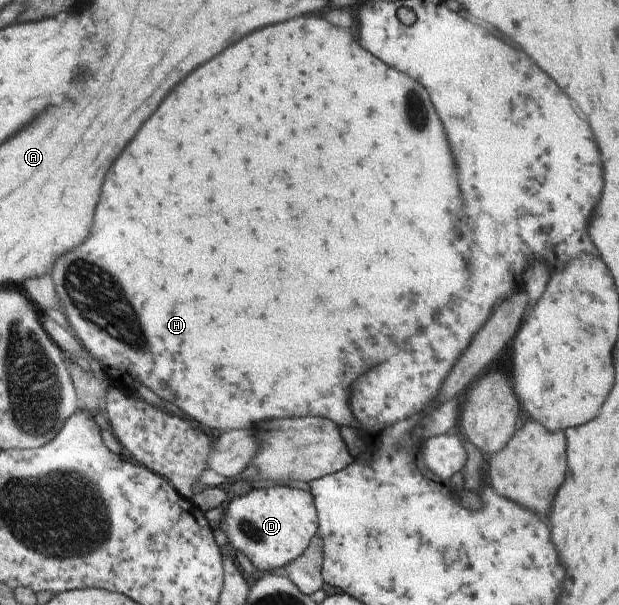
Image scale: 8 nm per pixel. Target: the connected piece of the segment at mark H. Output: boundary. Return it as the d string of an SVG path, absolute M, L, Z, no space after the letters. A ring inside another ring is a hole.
M303 16L303 18L295 18L295 20L289 20L289 22L283 22L283 24L277 24L277 26L269 26L269 28L263 28L263 30L257 30L257 32L253 32L253 34L249 34L249 36L247 36L247 38L243 38L243 40L241 40L241 42L237 42L237 44L235 44L235 46L229 46L229 48L227 48L227 50L225 50L225 52L223 52L223 54L219 54L219 56L217 56L217 58L213 58L213 60L211 60L211 62L207 62L207 64L203 64L203 66L201 66L201 68L199 68L199 70L195 70L195 74L191 74L191 78L185 78L185 80L183 80L183 82L181 82L181 84L179 84L179 86L177 86L177 88L175 88L175 90L173 90L173 92L171 92L171 94L169 94L169 96L167 96L167 98L165 98L165 102L163 102L163 106L159 106L159 110L157 110L157 112L155 112L155 114L153 114L153 116L151 116L151 118L149 118L149 120L147 120L147 126L143 126L143 130L139 130L139 138L135 138L135 142L131 142L131 146L127 146L127 150L125 150L125 152L123 152L123 154L121 154L121 156L119 156L119 162L115 162L115 166L111 166L111 174L107 174L107 182L105 182L105 184L103 184L103 198L101 198L101 200L100 200L100 201L99 201L99 204L98 204L98 208L97 208L97 210L96 210L96 212L97 212L97 214L95 214L95 216L94 216L94 226L93 226L93 228L95 228L95 230L91 230L91 234L90 234L90 237L89 237L89 238L87 238L87 240L86 240L86 241L85 241L85 242L84 242L84 243L83 243L83 244L82 244L82 245L81 245L81 246L78 246L78 248L79 248L79 250L73 250L73 252L71 252L71 254L67 254L67 256L63 256L63 258L59 258L59 266L55 266L55 270L53 270L53 278L55 278L55 286L57 286L57 292L59 292L59 298L61 298L61 304L63 304L63 310L65 310L65 314L67 314L67 318L69 318L69 322L71 322L71 324L73 324L73 330L75 330L75 334L77 334L77 336L79 336L79 338L78 338L78 339L79 339L79 340L80 340L80 342L81 342L81 343L82 343L82 344L83 344L83 345L84 345L84 347L85 347L85 348L86 348L86 349L87 349L87 350L88 350L88 351L90 351L90 354L91 354L91 355L92 355L92 356L93 356L93 362L95 362L95 363L96 363L96 365L98 365L98 367L99 367L99 368L100 368L100 369L101 369L101 370L102 370L102 373L103 373L103 374L104 374L104 376L105 376L105 377L106 377L106 379L107 379L107 381L108 381L108 382L111 382L111 383L114 383L114 384L117 384L117 383L120 383L120 384L122 384L122 383L124 383L124 382L126 382L126 381L127 381L127 380L131 380L131 378L133 378L133 380L139 380L139 382L141 382L141 384L145 384L145 386L147 386L147 388L151 388L151 390L153 390L153 392L155 392L155 394L159 394L159 396L161 396L161 398L163 398L163 400L169 400L169 402L173 402L173 404L177 404L177 406L181 406L181 410L185 410L185 412L187 412L187 414L189 414L189 416L191 416L191 418L195 418L195 420L199 420L199 422L200 422L200 423L201 423L201 424L205 424L205 426L209 426L209 428L215 428L215 430L225 430L225 432L227 432L227 430L233 430L233 428L253 428L253 424L259 424L259 422L265 422L265 420L277 420L277 418L301 418L301 416L309 416L309 417L319 417L319 418L328 418L328 419L331 419L331 420L334 420L334 421L335 421L335 422L336 422L336 423L339 423L339 424L340 424L340 426L345 426L345 427L353 427L353 428L356 428L356 429L357 429L357 428L361 428L361 424L359 424L359 421L357 421L357 418L355 418L355 416L353 416L353 412L351 412L351 406L349 406L349 388L351 388L351 386L353 386L353 382L356 382L356 381L357 381L357 380L358 380L358 379L359 379L359 378L361 378L361 376L363 376L363 373L365 373L365 372L366 372L366 371L367 371L367 370L369 370L369 368L373 368L373 366L376 366L376 365L377 365L377 364L381 364L381 362L383 362L383 360L385 360L385 358L389 358L389 356L391 356L391 354L394 354L394 353L395 353L395 352L396 352L396 351L397 351L397 348L399 348L399 346L397 346L397 344L401 344L401 342L403 342L403 340L405 340L405 338L408 338L408 337L409 337L409 336L414 336L414 334L417 334L417 332L419 332L419 330L421 330L421 328L423 328L423 326L427 326L427 324L430 324L430 323L431 323L431 320L432 320L432 319L433 319L433 313L437 313L437 312L436 312L436 311L437 311L437 310L438 310L438 309L439 309L439 308L440 308L440 306L443 306L443 304L445 304L445 303L446 303L446 302L447 302L447 301L448 301L448 300L449 300L449 298L451 298L451 294L457 294L457 292L459 292L459 290L461 290L461 288L463 288L463 286L465 286L465 278L467 278L467 266L465 266L465 258L469 258L469 244L471 244L471 242L469 242L469 236L467 236L467 232L469 232L469 230L471 230L471 228L473 228L473 222L471 222L471 220L467 220L467 218L465 218L465 214L463 214L463 200L461 200L461 196L459 196L459 188L457 188L457 172L455 172L455 164L453 164L453 158L451 158L451 152L449 152L449 146L447 146L447 138L445 138L445 132L443 132L443 126L441 126L441 122L439 122L439 118L437 118L437 114L435 114L435 109L434 109L434 108L433 108L433 105L432 105L432 104L431 104L431 102L429 102L429 100L430 100L430 98L429 98L429 95L428 95L428 94L427 94L427 91L426 91L426 90L425 90L425 87L424 87L424 86L423 86L423 85L422 85L422 84L420 84L420 83L418 83L418 82L417 82L417 81L416 81L416 80L415 80L415 79L414 79L414 78L411 78L411 77L410 77L410 76L409 76L409 75L406 75L406 74L405 74L405 73L402 73L402 72L399 72L399 71L398 71L398 70L395 70L395 69L394 69L394 68L391 68L391 67L390 67L390 66L387 66L387 65L386 65L386 63L384 63L384 62L381 62L381 61L380 61L380 60L379 60L379 59L378 59L378 58L375 58L375 57L374 57L374 56L373 56L373 55L372 55L372 54L371 54L371 53L370 53L370 51L367 51L367 52L365 52L365 50L363 50L363 46L362 46L362 43L361 43L361 42L359 42L359 38L355 38L355 36L353 36L353 34L351 34L351 32L347 32L347 30L343 30L343 28L340 28L340 27L337 27L337 26L335 26L335 25L334 25L334 24L333 24L333 23L332 23L332 22L327 22L327 20L325 20L325 18L315 18L315 16ZM93 276L95 276L95 278L97 278L97 280L101 280L101 284L99 284L99 286L97 286L97 284L93 284ZM95 286L97 286L97 288L101 288L101 296L99 296L99 298L97 298L97 294L95 294ZM113 290L119 290L119 294L121 294L121 296L123 296L123 298L111 298L111 294L113 294Z

